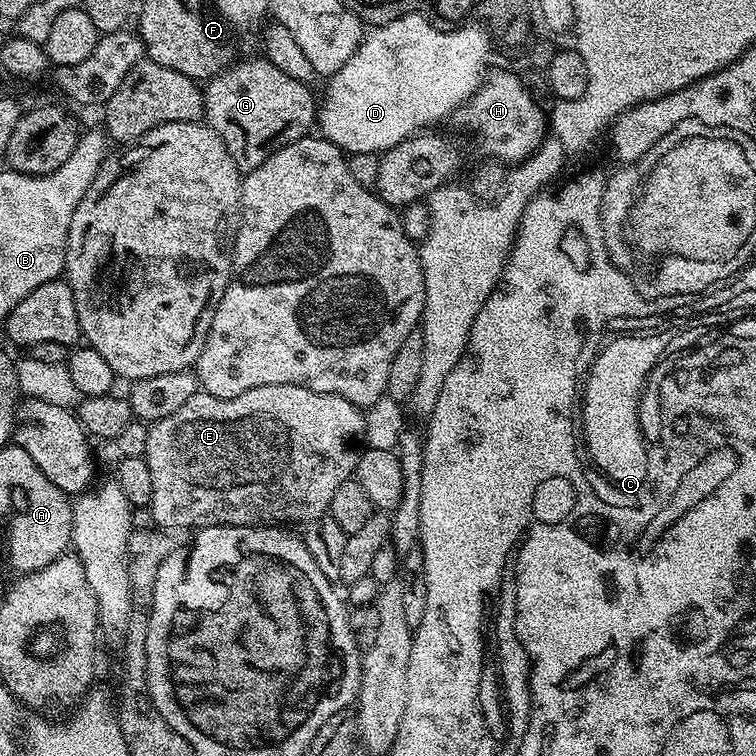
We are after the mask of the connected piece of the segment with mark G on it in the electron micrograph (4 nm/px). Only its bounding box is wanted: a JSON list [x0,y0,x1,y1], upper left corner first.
[202,58,318,174]

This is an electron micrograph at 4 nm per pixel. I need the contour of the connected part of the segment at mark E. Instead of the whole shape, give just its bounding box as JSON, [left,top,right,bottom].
[144,384,365,530]

